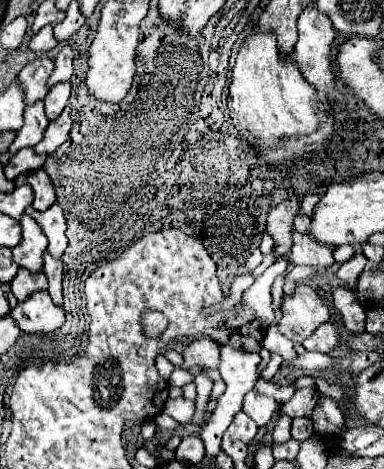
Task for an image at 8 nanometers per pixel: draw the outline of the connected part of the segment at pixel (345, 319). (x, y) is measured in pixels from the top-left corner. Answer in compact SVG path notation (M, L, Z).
M335 288L333 290L333 306L339 310L341 322L349 332L365 330L365 310L359 304L353 290Z

